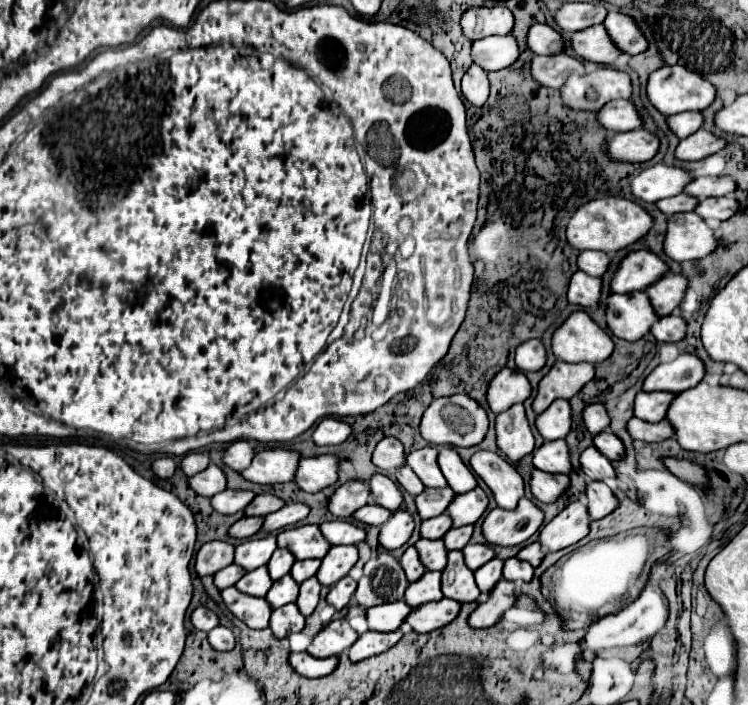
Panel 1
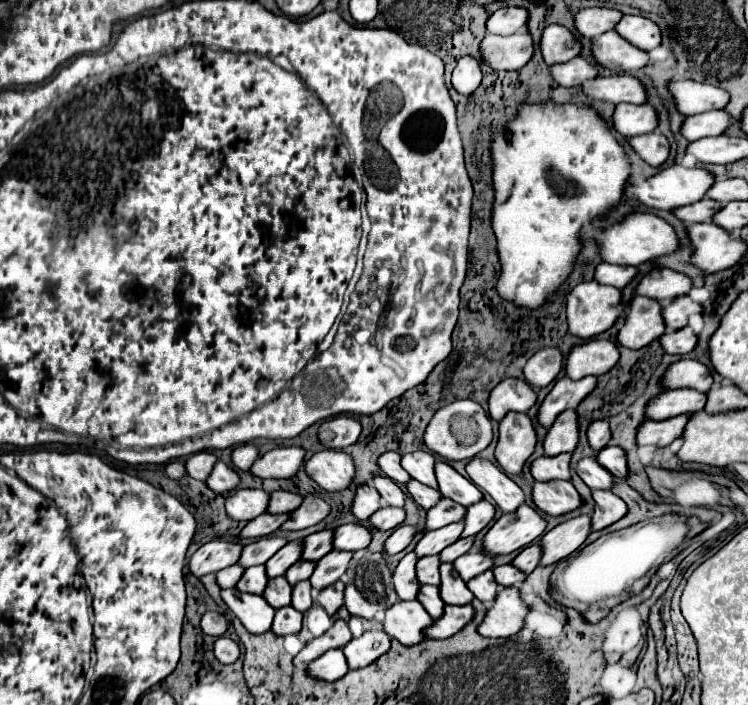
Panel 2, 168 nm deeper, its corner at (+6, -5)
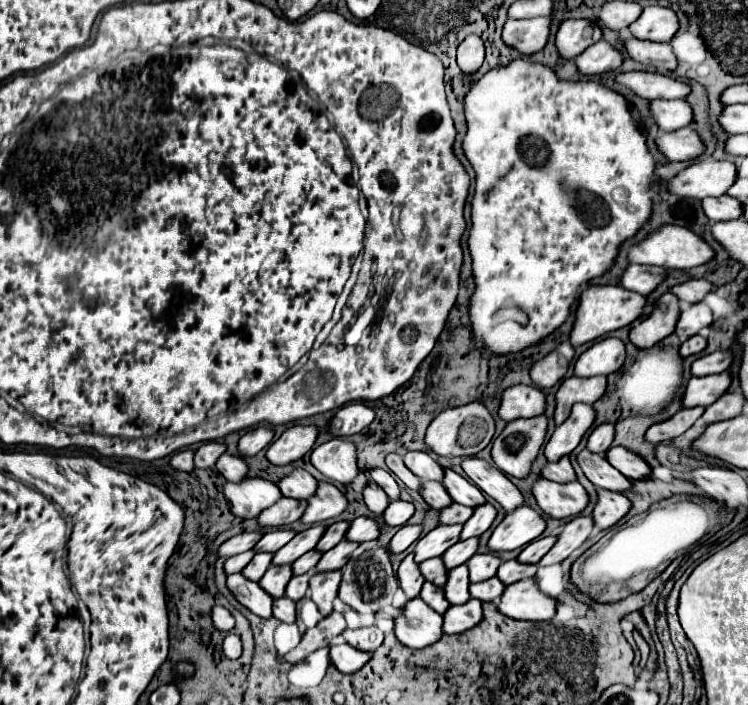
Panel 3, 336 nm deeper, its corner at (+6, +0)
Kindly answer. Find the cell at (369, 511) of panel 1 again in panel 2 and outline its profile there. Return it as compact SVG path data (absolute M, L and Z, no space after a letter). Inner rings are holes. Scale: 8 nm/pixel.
M380 508L368 518L368 522L378 530L394 530L404 522L404 516L404 508Z

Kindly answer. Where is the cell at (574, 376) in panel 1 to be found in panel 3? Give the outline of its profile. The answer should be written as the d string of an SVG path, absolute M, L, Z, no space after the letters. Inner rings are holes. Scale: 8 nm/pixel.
M602 375L588 379L580 377L564 379L556 393L556 411L554 411L556 425L562 425L568 419L574 403L592 405L596 399L600 399L600 395L604 395L604 387L606 387L606 377Z

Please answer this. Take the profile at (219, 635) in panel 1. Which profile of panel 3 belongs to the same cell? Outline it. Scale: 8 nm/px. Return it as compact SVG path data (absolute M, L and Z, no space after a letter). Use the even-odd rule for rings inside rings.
M228 633L228 637L224 639L224 655L228 659L238 659L242 655L242 643L240 643L238 635Z

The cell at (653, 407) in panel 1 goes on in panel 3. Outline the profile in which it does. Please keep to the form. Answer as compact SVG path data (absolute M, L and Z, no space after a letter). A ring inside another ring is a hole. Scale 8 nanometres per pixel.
M722 371L716 375L692 377L684 391L684 407L696 407L696 405L708 407L710 403L714 403L718 397L726 393L730 383L732 383L732 377L728 371Z

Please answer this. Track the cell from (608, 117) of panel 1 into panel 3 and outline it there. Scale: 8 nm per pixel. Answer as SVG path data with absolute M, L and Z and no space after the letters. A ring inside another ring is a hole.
M652 101L650 103L652 117L656 119L662 131L676 131L692 123L694 113L688 101Z

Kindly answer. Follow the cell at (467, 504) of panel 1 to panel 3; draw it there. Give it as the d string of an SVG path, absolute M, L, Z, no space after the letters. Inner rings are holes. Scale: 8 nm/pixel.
M484 503L474 509L474 515L464 523L460 539L470 539L470 537L480 537L494 521L496 509L490 503Z

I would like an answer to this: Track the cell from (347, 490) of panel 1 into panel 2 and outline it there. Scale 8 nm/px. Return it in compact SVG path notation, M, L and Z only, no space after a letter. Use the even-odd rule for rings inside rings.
M358 486L352 500L352 514L356 520L368 520L380 508L380 494L372 486Z

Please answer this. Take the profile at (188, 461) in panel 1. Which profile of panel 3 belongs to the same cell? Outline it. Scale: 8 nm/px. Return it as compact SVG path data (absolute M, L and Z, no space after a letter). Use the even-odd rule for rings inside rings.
M210 441L210 443L202 443L198 449L196 449L196 455L194 455L194 465L200 467L200 469L206 469L206 467L214 467L218 457L226 451L226 445L220 443L220 441Z

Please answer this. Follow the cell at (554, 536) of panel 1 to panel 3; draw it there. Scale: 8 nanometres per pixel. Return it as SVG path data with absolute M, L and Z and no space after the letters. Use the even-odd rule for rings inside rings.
M574 517L570 523L564 525L562 533L558 535L556 545L540 559L538 565L554 565L554 563L562 563L566 557L572 555L574 549L578 549L592 533L592 517Z

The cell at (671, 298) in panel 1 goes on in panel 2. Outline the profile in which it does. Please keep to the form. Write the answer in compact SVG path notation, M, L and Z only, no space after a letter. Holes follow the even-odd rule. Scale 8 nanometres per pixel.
M676 296L676 300L670 300L662 306L662 318L666 324L666 332L674 332L686 326L686 320L690 314L702 312L702 306L692 302L688 296Z

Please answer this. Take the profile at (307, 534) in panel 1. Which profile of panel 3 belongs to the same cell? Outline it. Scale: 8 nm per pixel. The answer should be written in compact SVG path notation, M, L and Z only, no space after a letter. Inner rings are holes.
M338 521L338 523L330 525L330 527L328 527L328 531L324 533L324 537L318 541L316 549L318 549L320 553L326 553L328 549L336 547L336 545L344 539L344 535L346 535L348 527L350 527L350 523L348 523L348 521Z

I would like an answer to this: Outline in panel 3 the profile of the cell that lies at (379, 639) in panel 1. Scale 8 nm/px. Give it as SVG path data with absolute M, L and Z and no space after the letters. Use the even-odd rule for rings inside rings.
M360 627L360 629L346 629L342 633L342 637L346 639L346 643L350 643L352 647L360 649L360 651L368 651L374 653L384 639L384 633L378 627Z

